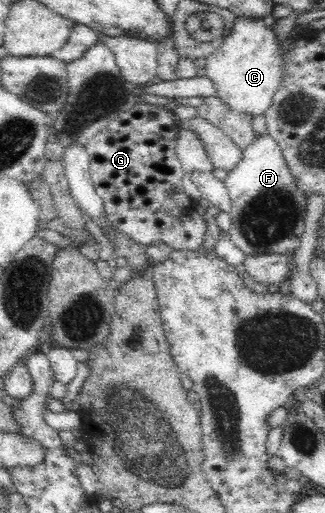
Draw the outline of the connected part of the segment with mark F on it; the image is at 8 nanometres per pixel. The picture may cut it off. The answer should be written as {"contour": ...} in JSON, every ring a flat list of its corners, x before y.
{"contour":[[265,132,263,136,254,138,242,152,242,159,235,169,231,170,224,180,228,194,230,195,229,216,232,220,228,233,239,250,247,254,287,254,299,248,301,236,305,232,305,212,307,208,307,196,301,192,295,184,294,177,283,158,283,151,273,140,273,137]]}

